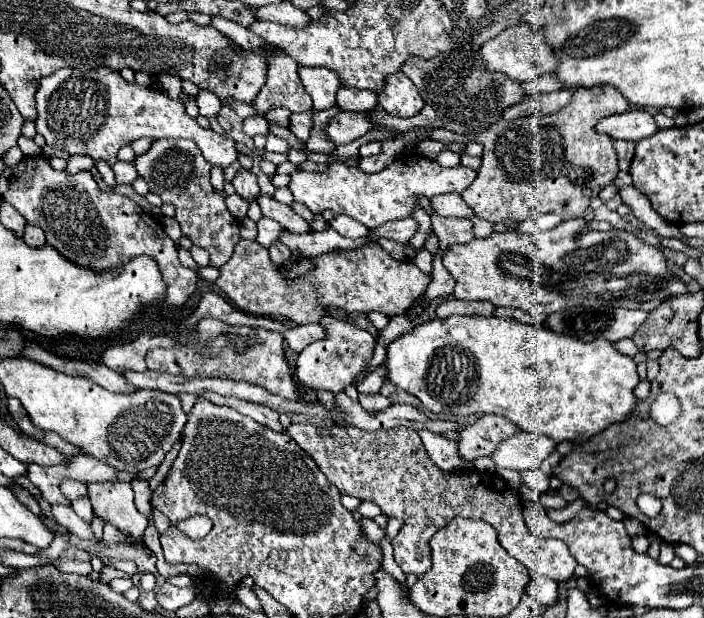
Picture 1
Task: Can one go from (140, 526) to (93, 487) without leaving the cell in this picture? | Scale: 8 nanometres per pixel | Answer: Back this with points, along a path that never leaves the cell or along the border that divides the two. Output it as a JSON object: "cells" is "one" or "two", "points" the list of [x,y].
{"cells":"one","points":[[104,493]]}

